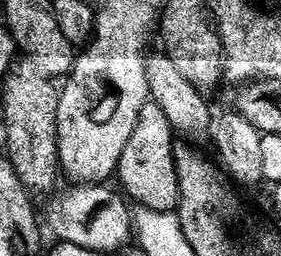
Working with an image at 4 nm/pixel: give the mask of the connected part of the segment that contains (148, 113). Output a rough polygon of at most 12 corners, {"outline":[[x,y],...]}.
{"outline":[[148,100],[116,164],[137,206],[180,203],[174,134]]}

